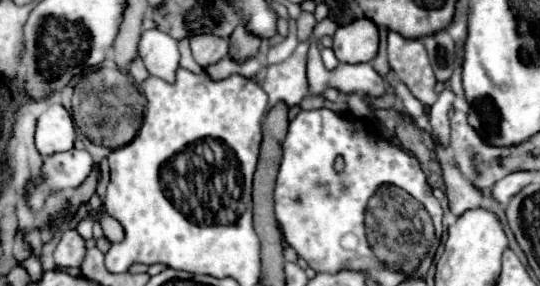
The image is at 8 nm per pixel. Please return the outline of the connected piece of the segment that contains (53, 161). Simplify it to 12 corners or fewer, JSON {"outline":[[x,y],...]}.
{"outline":[[85,149],[43,157],[43,183],[29,187],[29,207],[77,189],[93,169]]}

